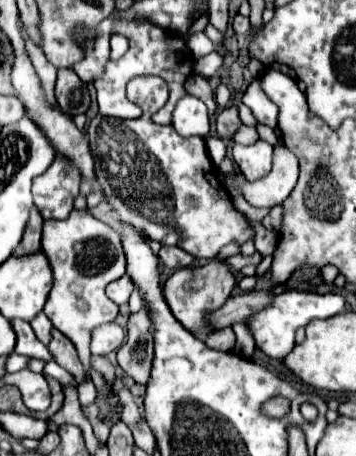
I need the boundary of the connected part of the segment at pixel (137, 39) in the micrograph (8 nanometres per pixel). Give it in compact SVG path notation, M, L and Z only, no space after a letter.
M119 22L117 32L129 38L129 50L119 60L109 60L105 66L105 72L95 78L95 90L97 90L97 102L99 112L103 116L113 118L139 118L141 108L127 100L125 86L135 76L161 76L169 86L169 102L155 112L151 118L155 124L171 124L171 112L177 104L177 100L185 94L185 80L193 72L193 56L189 48L185 46L185 40L181 36L173 36L167 30L161 30L153 24L137 24L137 22Z

